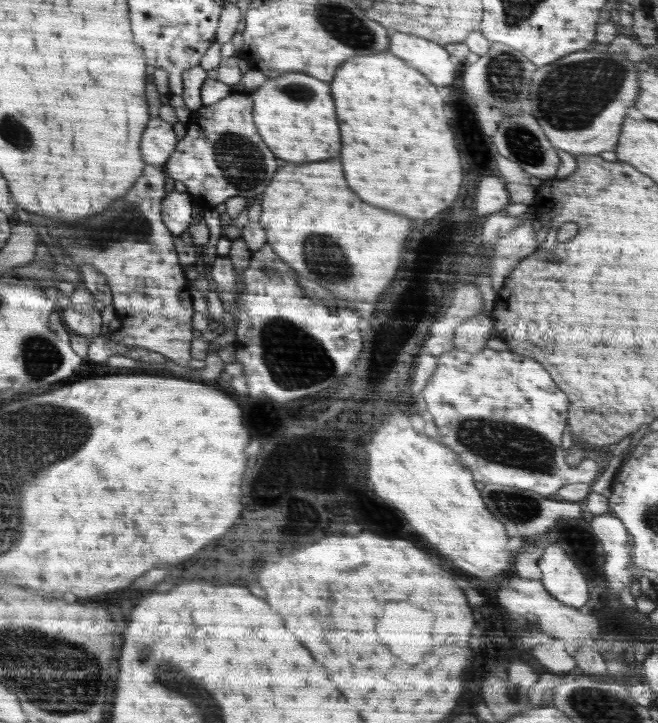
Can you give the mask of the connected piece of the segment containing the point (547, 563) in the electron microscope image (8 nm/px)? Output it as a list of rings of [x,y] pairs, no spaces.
[[[548,546],[544,556],[538,560],[538,568],[542,572],[541,584],[556,600],[563,601],[572,608],[586,604],[586,580],[560,546]]]

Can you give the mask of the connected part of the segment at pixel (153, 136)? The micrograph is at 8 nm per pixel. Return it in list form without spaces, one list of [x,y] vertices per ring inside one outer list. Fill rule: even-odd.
[[[152,117],[148,123],[148,132],[144,132],[144,161],[150,166],[164,166],[174,154],[176,136],[167,121]]]

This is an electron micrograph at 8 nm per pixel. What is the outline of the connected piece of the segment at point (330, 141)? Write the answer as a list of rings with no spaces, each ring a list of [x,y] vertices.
[[[289,72],[267,79],[248,93],[254,102],[256,128],[276,156],[288,162],[316,162],[340,156],[340,132],[334,114],[334,100],[326,82],[316,77]]]

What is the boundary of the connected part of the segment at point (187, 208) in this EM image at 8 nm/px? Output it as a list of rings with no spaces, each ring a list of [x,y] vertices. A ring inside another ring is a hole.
[[[176,189],[168,193],[168,198],[163,200],[163,220],[168,229],[171,229],[172,235],[178,237],[184,234],[192,218],[194,218],[194,210],[188,193],[179,192]]]

